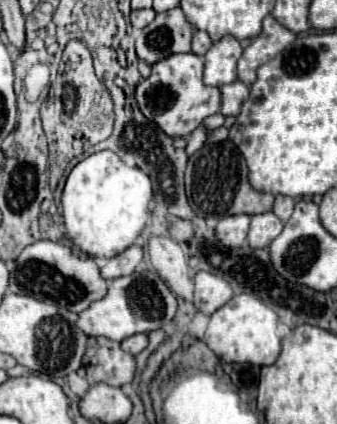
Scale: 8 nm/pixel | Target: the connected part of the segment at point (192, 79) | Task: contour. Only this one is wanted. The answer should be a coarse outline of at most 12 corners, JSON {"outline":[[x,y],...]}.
{"outline":[[192,52],[154,64],[136,88],[142,114],[186,138],[220,110]]}

